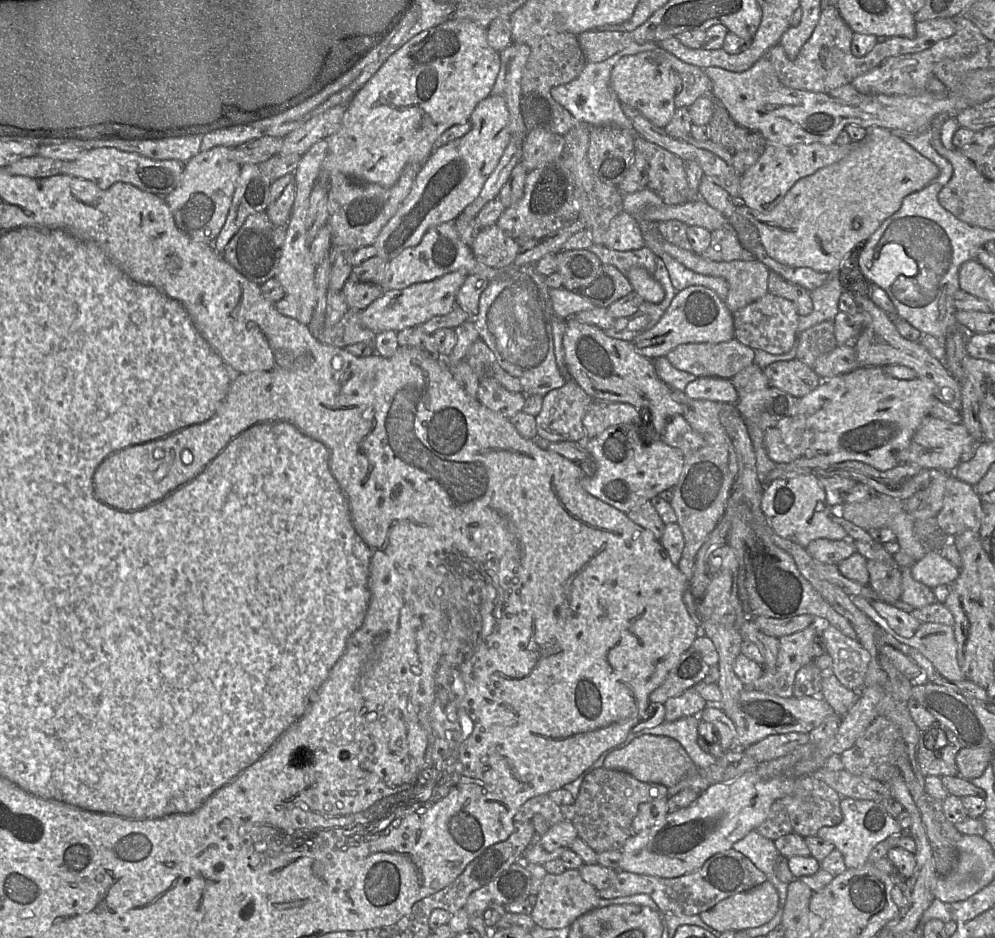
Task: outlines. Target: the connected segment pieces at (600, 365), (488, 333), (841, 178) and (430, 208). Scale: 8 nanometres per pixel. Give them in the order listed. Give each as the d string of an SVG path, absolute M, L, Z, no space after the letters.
M571 317L566 320L563 348L571 379L595 402L628 403L648 411L654 436L664 434L671 417L683 415L682 407L672 398L671 388L659 378L653 360L640 355L632 342L611 338L600 328Z
M525 265L521 267L509 267L509 269L499 269L499 270L508 270L508 272L504 272L504 275L500 277L500 279L496 279L490 281L487 288L481 293L479 298L479 309L478 314L473 318L475 323L475 327L479 333L480 339L482 339L485 344L490 348L493 352L496 361L498 364L511 376L517 378L522 386L522 393L526 396L529 395L541 395L545 396L548 392L553 389L557 389L562 387L567 381L564 375L561 373L558 365L556 363L555 353L554 353L554 341L552 334L552 321L555 317L555 313L553 311L552 301L549 295L549 287L545 283L545 277L540 275L536 269L535 265Z
M889 129L866 130L866 137L850 154L799 179L770 211L759 212L735 201L736 212L755 225L759 242L771 258L790 267L838 272L847 255L897 212L907 195L939 175L933 162Z
M490 95L485 98L476 106L469 122L471 130L467 134L435 149L420 166L409 194L382 228L373 244L377 250L377 256L389 262L404 249L417 246L427 230L445 222L454 222L463 210L478 197L511 141L510 115L505 98L500 95Z

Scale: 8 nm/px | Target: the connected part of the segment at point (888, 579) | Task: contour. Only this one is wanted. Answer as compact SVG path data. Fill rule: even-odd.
M868 560L867 569L870 576L869 585L881 600L893 604L901 599L902 576L899 566Z

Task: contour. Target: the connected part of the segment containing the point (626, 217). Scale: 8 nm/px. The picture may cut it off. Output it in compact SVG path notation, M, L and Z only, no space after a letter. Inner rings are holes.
M625 211L613 218L605 235L604 246L617 251L637 250L645 246L640 223Z

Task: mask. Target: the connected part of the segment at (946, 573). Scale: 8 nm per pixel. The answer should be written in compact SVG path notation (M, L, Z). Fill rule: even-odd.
M928 549L926 555L912 565L911 571L916 581L931 589L943 584L952 584L960 573L960 569L937 549Z

